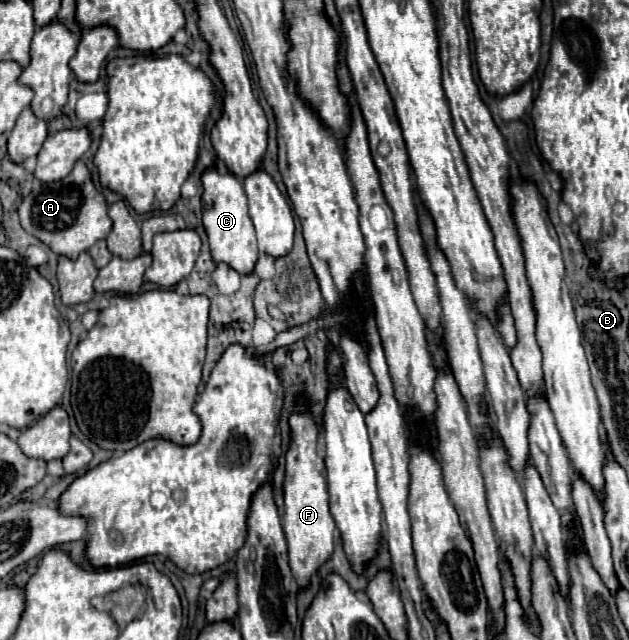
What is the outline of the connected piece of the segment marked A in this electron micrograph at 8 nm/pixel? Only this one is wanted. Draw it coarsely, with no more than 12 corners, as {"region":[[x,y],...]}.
{"region":[[80,160],[20,204],[20,224],[76,260],[106,238],[106,200]]}

